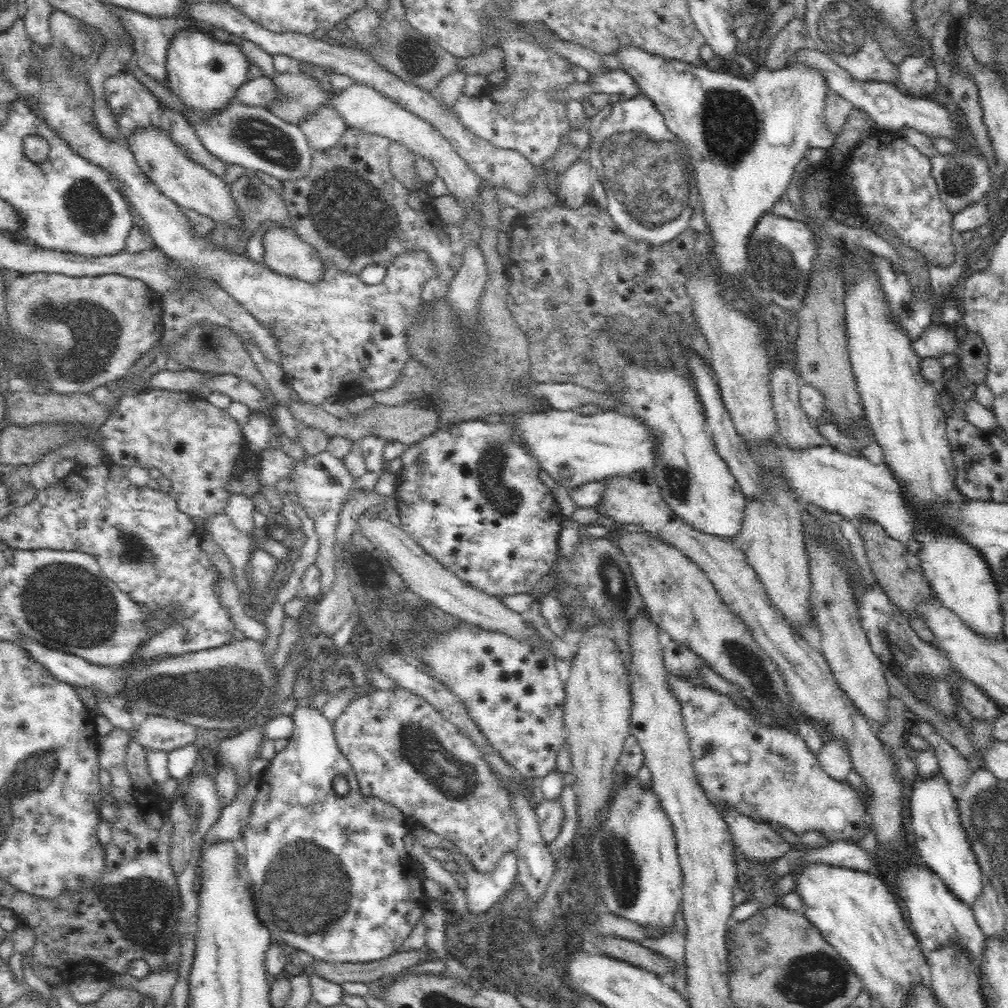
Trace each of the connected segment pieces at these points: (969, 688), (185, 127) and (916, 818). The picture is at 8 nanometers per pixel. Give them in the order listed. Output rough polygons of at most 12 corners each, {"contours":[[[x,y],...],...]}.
{"contours":[[[960,676],[961,702],[978,717],[997,719],[1001,709],[974,681]],[[162,107],[159,124],[196,161],[224,177],[226,163],[200,145],[181,114]],[[936,769],[910,782],[920,857],[972,904],[982,872]]]}

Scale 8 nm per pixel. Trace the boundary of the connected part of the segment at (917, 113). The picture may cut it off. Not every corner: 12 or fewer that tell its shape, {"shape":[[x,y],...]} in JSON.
{"shape":[[800,50],[829,90],[876,121],[959,140],[940,104],[897,85],[858,80],[820,50]]}

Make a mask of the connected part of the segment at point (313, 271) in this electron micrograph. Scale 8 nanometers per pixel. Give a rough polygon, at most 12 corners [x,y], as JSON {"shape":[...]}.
{"shape":[[293,229],[262,232],[262,263],[314,282],[321,254]]}

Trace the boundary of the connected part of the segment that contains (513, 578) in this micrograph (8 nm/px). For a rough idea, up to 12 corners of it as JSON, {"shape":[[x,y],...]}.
{"shape":[[505,422],[404,452],[401,527],[466,586],[530,593],[563,517]]}

